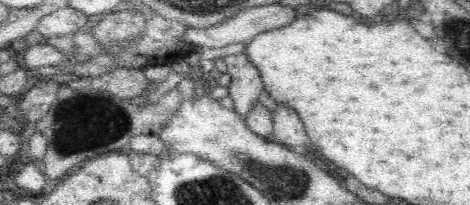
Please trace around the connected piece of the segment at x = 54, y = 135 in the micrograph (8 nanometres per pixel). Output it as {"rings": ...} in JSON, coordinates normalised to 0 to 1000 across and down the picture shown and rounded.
{"rings":[[[130,415],[104,541],[72,605],[77,639],[100,668],[100,727],[85,790],[89,854],[126,878],[166,795],[232,741],[260,741],[277,683],[296,659],[334,654],[364,580],[387,473],[374,429],[360,439],[332,502],[283,512],[221,434],[155,434]]]}

